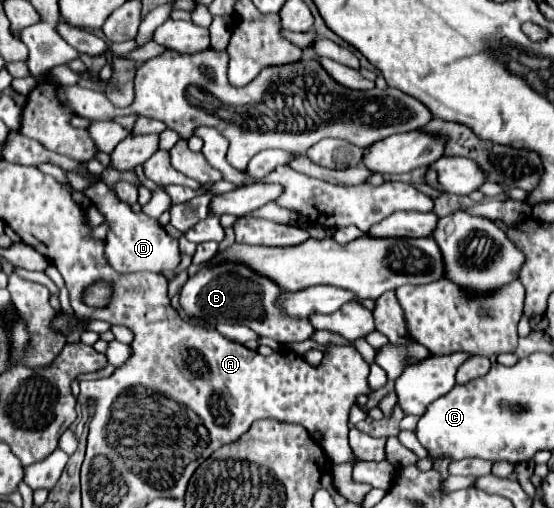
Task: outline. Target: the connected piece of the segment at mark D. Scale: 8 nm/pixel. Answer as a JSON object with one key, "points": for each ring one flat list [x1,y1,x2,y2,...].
{"points":[[96,182,84,190,84,196,94,202,94,206,104,216,104,222,108,222,104,254,108,264,116,272,164,272,174,270,180,264,178,240,168,236,168,232,158,224,158,220,146,218,144,212,132,212,132,208,122,202,110,186,106,186,104,182]]}

